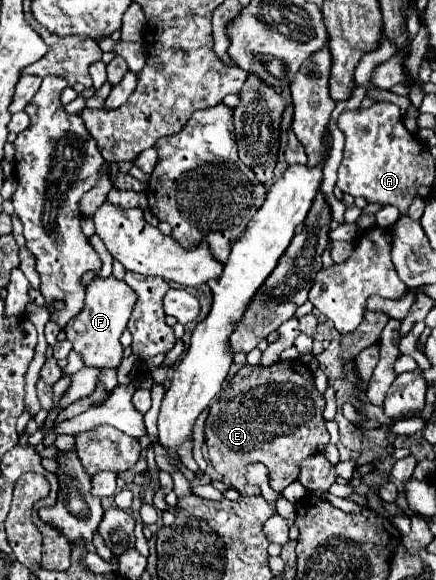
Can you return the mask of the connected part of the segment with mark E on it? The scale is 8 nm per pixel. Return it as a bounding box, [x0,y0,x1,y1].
[206,359,330,495]

